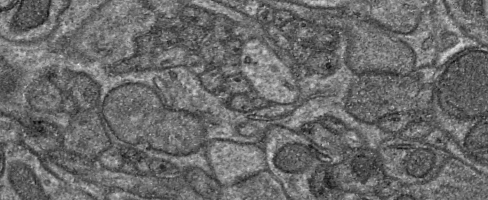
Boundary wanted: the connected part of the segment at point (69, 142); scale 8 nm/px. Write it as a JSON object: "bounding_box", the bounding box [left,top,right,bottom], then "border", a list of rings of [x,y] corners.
{"bounding_box":[61,107,112,159],"border":[[[97,107],[75,112],[61,140],[65,150],[89,159],[96,159],[112,145]]]}

